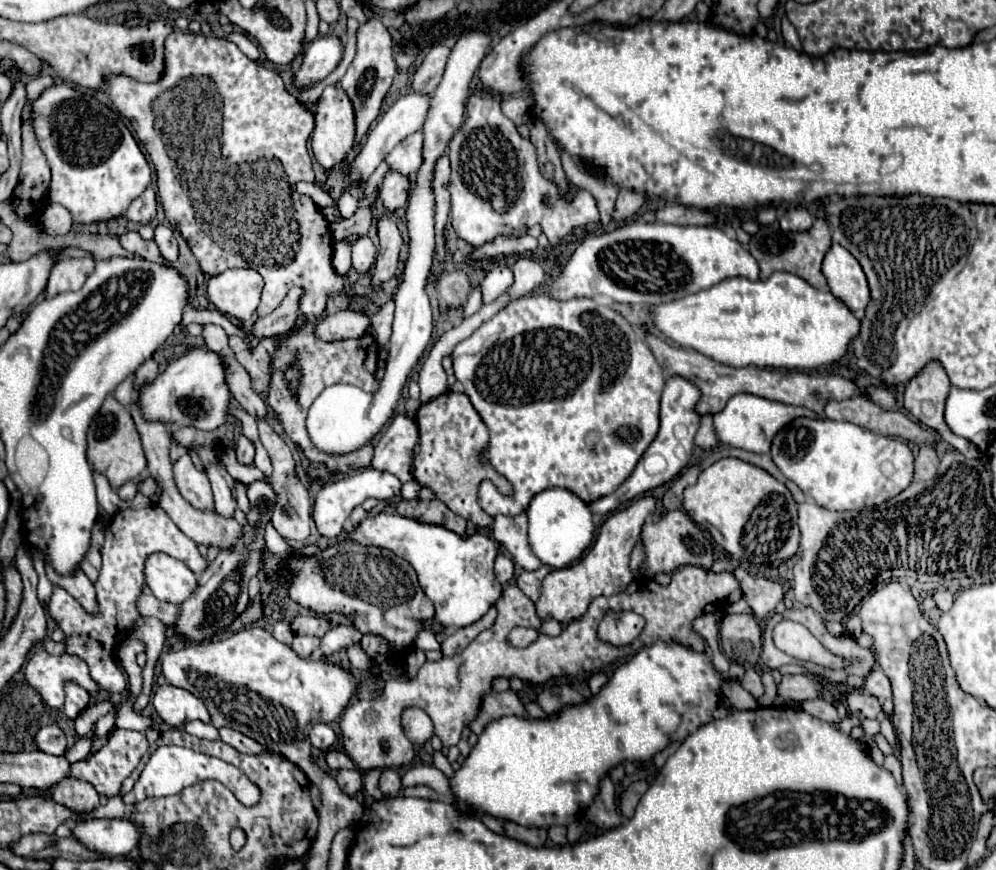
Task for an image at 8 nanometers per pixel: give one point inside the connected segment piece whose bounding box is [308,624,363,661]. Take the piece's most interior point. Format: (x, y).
(342, 636)

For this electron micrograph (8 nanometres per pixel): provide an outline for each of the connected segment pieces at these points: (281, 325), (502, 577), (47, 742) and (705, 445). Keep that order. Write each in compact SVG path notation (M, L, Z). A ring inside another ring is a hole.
M294 287L286 295L284 303L274 313L270 313L266 317L258 317L252 323L252 327L250 327L252 335L262 339L262 337L276 337L280 333L286 333L294 325L296 311L298 311L298 299L300 299L300 289Z
M498 555L494 571L496 571L498 581L502 585L506 585L506 583L510 583L514 579L514 561L510 557L506 557L506 555Z
M56 724L41 727L38 730L38 735L36 735L36 743L38 743L38 749L42 749L48 755L62 757L68 751L66 735L62 733L62 729Z
M704 415L700 429L696 433L696 445L702 449L710 449L710 441L718 441L718 439L716 439L716 433L712 431L712 417Z

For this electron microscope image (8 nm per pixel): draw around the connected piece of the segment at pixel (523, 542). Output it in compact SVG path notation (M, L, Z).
M526 513L516 517L494 517L494 539L508 549L508 553L524 571L536 571L542 567L540 559L530 551L528 545Z

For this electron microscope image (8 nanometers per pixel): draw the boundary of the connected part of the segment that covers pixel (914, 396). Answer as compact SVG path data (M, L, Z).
M934 361L934 363L930 363L918 377L914 377L914 379L906 385L906 391L904 391L904 409L908 409L908 411L910 411L920 423L924 423L926 427L938 431L940 437L942 437L946 443L950 443L956 451L960 451L964 457L976 459L976 457L980 457L980 451L978 451L968 439L954 435L954 433L950 431L950 427L946 425L946 421L944 421L944 403L946 403L948 391L950 391L950 381L948 381L944 369L940 367L940 363Z

